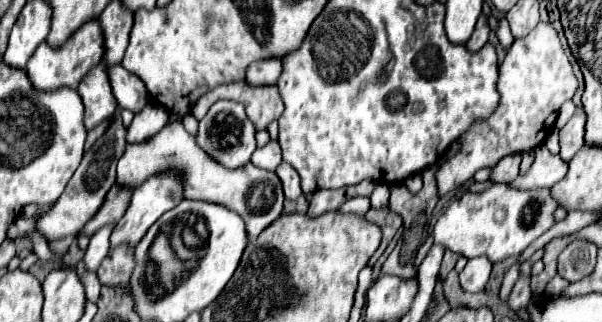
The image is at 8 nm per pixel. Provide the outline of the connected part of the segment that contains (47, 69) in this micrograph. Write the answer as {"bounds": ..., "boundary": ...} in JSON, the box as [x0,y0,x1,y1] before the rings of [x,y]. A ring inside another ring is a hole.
{"bounds":[27,20,103,90],"boundary":[[[99,20],[87,22],[75,30],[75,34],[59,48],[51,48],[47,42],[39,44],[31,60],[27,62],[27,74],[37,90],[57,90],[57,88],[77,88],[81,78],[103,60],[103,32],[99,30]]]}

